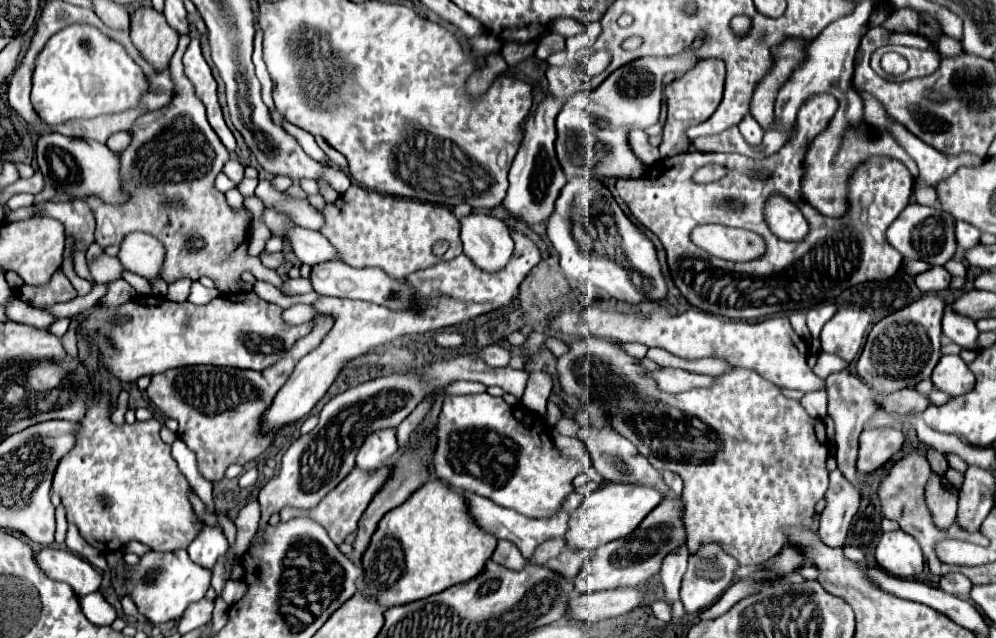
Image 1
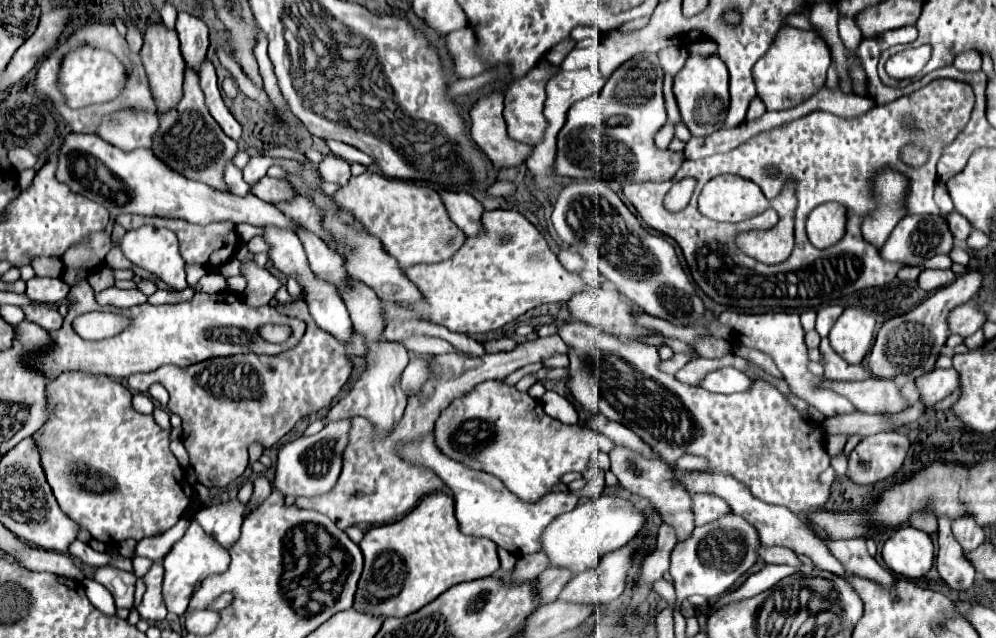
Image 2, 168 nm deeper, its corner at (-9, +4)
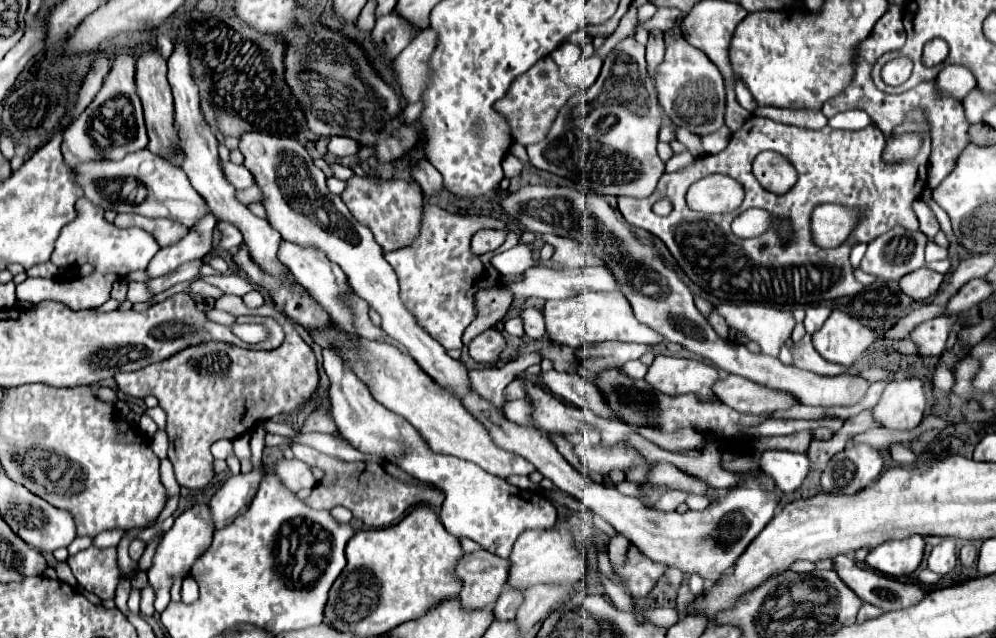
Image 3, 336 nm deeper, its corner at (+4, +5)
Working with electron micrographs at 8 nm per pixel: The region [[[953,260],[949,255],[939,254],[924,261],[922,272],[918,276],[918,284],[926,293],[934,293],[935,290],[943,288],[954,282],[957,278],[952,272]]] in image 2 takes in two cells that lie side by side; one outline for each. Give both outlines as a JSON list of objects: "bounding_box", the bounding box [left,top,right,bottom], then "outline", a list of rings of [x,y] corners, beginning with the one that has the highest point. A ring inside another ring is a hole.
[{"bounding_box":[923,254,953,269],"outline":[[[939,254],[924,261],[923,269],[951,269],[953,260],[949,255]]]},{"bounding_box":[918,269,957,293],"outline":[[[921,269],[918,276],[918,284],[925,290],[926,293],[934,293],[935,290],[943,288],[954,282],[957,278],[952,272],[952,269]]]}]

